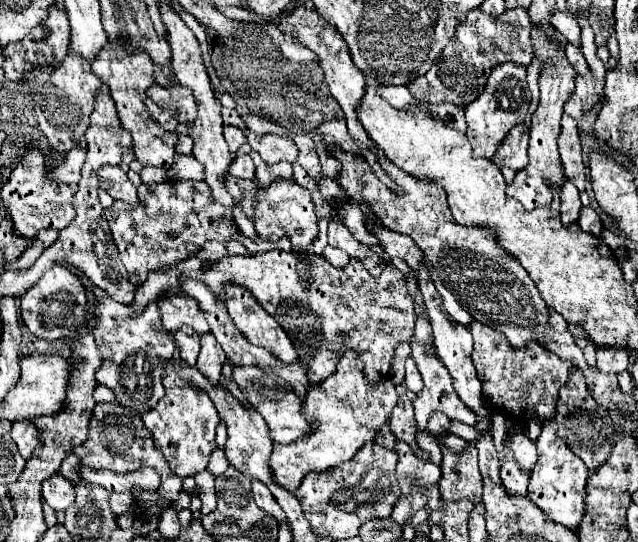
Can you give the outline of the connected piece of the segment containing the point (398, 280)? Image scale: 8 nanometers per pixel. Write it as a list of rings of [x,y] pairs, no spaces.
[[[262,252],[256,256],[224,256],[212,264],[204,264],[198,256],[188,256],[170,268],[152,270],[144,284],[138,286],[134,302],[130,304],[134,314],[142,314],[150,302],[158,302],[162,296],[186,294],[184,280],[192,278],[212,290],[218,302],[224,302],[224,286],[238,284],[252,292],[258,304],[284,328],[294,342],[300,362],[308,366],[308,378],[312,384],[320,384],[330,376],[342,358],[352,348],[358,350],[364,360],[364,372],[370,382],[378,382],[390,374],[390,360],[400,342],[410,342],[414,334],[414,302],[406,296],[404,274],[388,264],[380,276],[372,276],[364,264],[350,258],[346,268],[332,266],[326,258],[308,254],[310,284],[302,286],[296,266],[302,254],[298,252]]]

